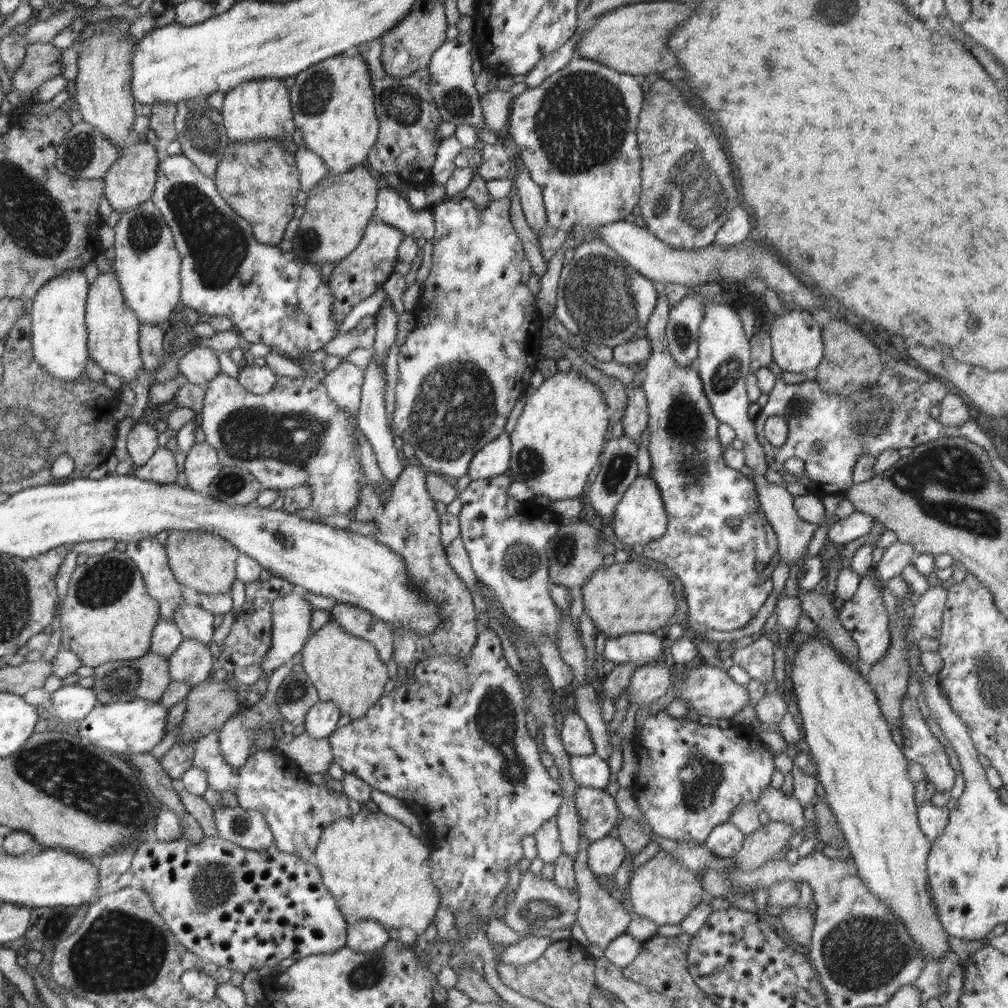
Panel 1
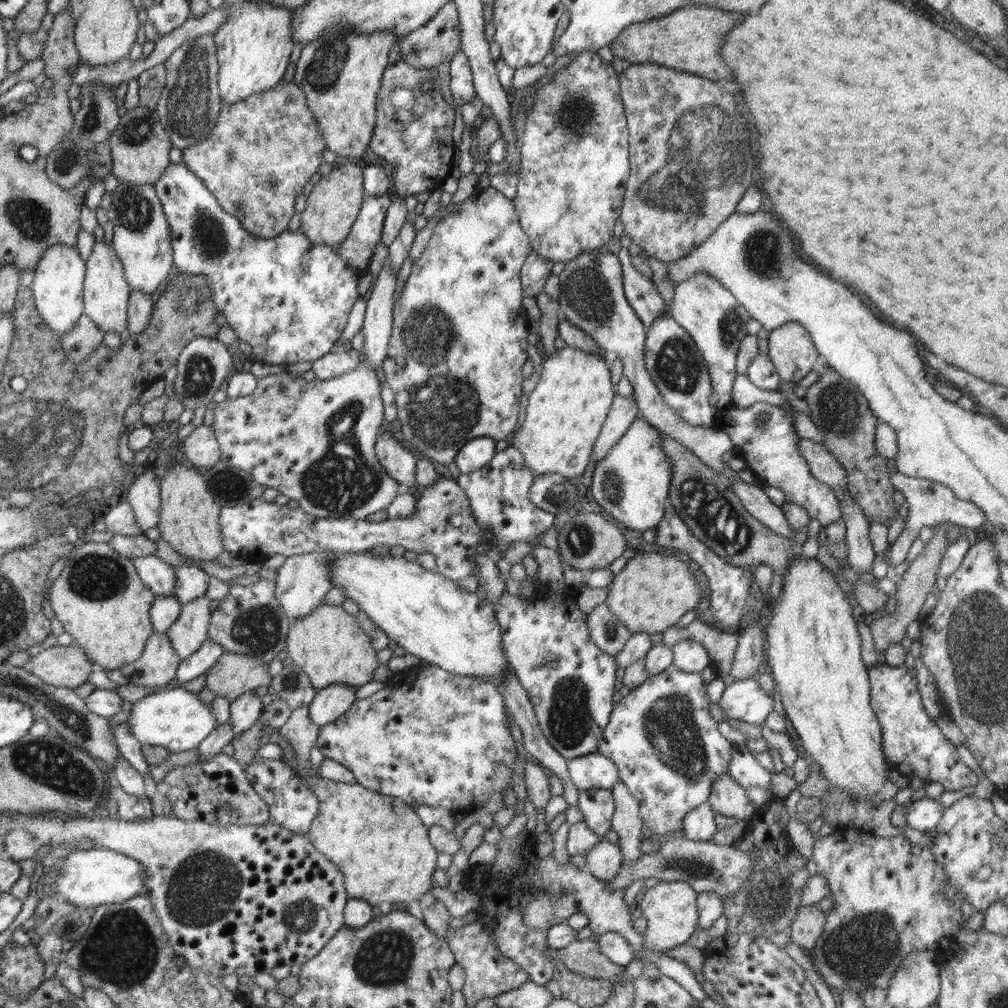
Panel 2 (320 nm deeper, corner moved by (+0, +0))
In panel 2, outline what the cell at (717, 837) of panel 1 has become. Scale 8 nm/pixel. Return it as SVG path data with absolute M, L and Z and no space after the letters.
M708 802L689 810L682 819L684 836L694 841L710 841L718 832L714 814Z

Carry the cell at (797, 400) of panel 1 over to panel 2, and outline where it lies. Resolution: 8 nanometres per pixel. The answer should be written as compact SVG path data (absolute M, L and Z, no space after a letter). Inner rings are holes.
M732 402L717 414L716 427L731 438L736 454L746 462L746 466L762 485L779 488L784 492L785 502L793 502L805 508L821 526L828 526L842 516L838 503L840 500L831 486L810 474L806 459L800 455L797 445L800 436L794 428L795 412L792 406L780 408L767 402L756 402L746 408L740 408ZM761 414L767 414L767 419L763 425L757 425L757 417Z

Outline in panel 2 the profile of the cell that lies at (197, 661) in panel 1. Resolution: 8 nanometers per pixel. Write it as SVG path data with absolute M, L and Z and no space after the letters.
M205 594L181 605L178 618L165 632L180 660L200 650L207 639L212 611L213 603Z

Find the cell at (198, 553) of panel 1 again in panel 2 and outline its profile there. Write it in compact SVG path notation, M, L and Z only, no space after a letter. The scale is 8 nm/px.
M185 461L168 465L166 475L159 478L161 513L157 528L161 537L182 556L192 560L212 560L226 554L220 532L219 514L221 506L214 502L208 492L207 483L201 475Z

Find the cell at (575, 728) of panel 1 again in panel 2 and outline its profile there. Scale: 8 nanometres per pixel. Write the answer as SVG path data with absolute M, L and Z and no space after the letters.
M540 584L532 600L504 593L495 606L495 615L501 626L504 660L516 671L520 685L526 689L543 736L567 759L597 751L614 706L612 697L617 671L614 657L602 652L591 639L586 624L587 614L578 608L576 593L566 586L561 595L555 597Z

